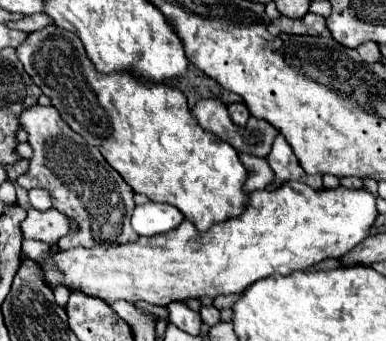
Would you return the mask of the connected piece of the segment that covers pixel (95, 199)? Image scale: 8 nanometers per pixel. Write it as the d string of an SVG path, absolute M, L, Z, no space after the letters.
M32 105L22 111L20 127L28 133L28 145L32 147L32 159L28 173L20 175L16 181L24 189L46 189L52 197L54 209L76 219L80 223L78 233L68 233L58 241L60 251L72 247L118 247L138 239L136 231L130 227L130 217L134 211L134 191L126 181L114 171L98 149L90 147L82 135L74 133L58 111L42 105Z

